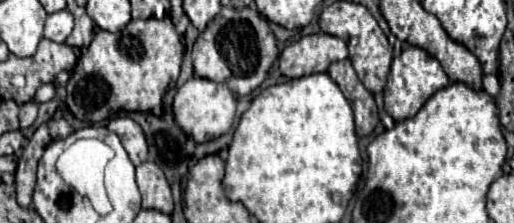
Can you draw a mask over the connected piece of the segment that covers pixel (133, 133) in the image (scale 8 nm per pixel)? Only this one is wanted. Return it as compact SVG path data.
M115 117L109 121L109 131L115 131L129 153L133 165L141 165L147 161L147 141L143 129L129 117Z

